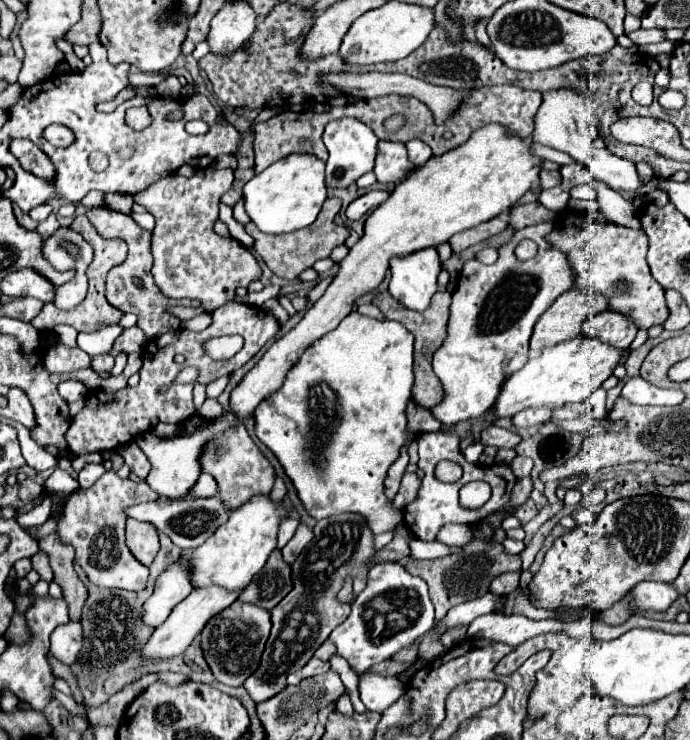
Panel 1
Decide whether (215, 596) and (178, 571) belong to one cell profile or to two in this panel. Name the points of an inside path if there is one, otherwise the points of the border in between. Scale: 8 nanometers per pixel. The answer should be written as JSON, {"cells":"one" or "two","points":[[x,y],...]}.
{"cells":"two","points":[[155,628],[162,625],[171,615],[172,609],[180,601],[186,599],[195,588]]}

